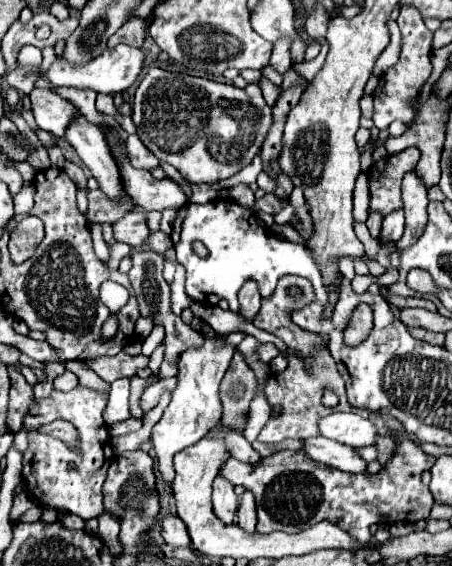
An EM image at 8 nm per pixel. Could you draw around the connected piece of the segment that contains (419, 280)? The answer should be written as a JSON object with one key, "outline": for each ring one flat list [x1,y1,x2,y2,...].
{"outline":[[409,271,409,287,419,291,419,293,427,293,427,291,435,291,433,287,435,283,431,281,431,275,427,271]]}

